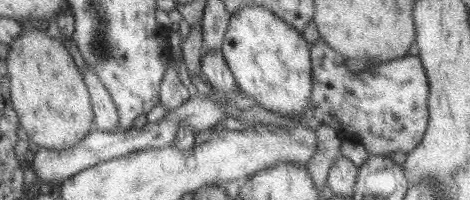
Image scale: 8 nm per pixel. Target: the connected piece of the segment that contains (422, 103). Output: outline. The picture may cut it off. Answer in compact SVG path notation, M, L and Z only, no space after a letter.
M321 37L309 47L309 57L312 90L310 90L310 100L306 110L302 114L292 116L297 125L312 131L318 129L320 125L328 125L334 131L343 134L356 134L359 137L358 141L369 155L386 156L394 151L403 151L406 155L422 139L429 117L427 111L429 88L426 86L425 72L420 58L408 54L363 71L352 72L344 65L346 59L326 46L326 42L322 41Z

